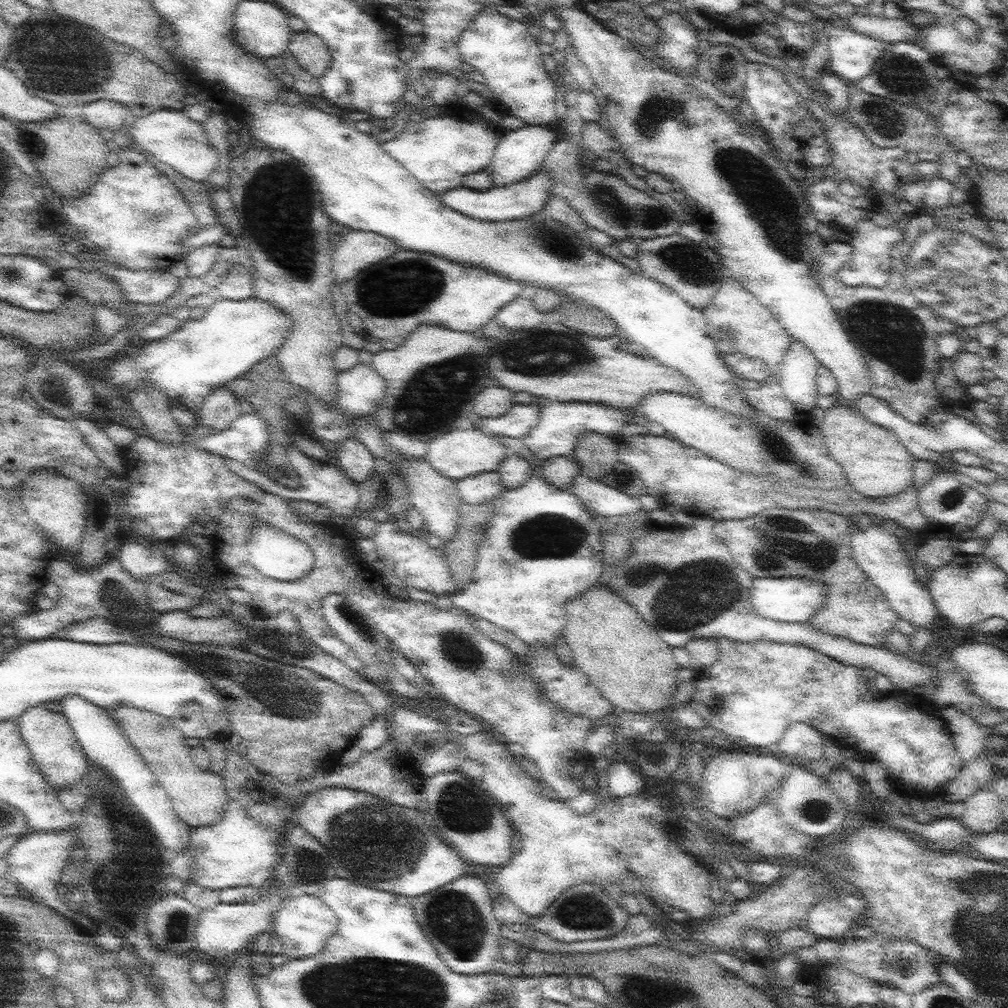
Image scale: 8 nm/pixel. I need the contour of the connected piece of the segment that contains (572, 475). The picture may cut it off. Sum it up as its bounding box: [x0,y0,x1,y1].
[541,454,579,490]

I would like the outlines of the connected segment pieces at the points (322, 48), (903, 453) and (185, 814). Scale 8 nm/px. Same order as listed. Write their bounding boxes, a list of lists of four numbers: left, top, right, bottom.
[[287,30,331,78],[817,402,915,498],[111,706,227,830]]

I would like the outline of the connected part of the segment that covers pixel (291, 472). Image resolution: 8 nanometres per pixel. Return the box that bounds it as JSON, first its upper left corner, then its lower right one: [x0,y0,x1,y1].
[225,356,301,490]

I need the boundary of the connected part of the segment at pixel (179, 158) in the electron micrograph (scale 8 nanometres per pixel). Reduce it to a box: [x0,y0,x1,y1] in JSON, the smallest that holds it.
[129,110,219,182]

